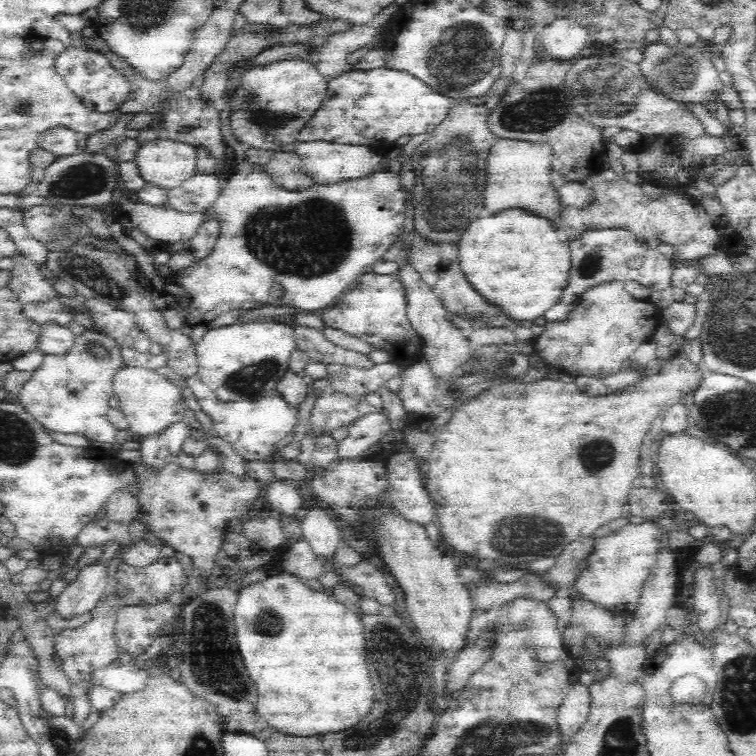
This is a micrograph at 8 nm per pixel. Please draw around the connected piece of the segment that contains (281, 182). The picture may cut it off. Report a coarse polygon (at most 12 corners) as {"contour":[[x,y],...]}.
{"contour":[[275,151],[263,168],[279,187],[306,191],[315,182],[295,153]]}

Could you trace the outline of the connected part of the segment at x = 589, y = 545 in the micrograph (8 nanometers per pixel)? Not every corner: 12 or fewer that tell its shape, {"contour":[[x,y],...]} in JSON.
{"contour":[[578,538],[564,548],[545,579],[559,595],[572,592],[580,560],[594,538]]}

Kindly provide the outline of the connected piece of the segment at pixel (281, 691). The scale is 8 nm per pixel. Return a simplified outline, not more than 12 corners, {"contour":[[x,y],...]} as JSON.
{"contour":[[283,571],[234,624],[257,714],[352,728],[375,698],[360,617]]}

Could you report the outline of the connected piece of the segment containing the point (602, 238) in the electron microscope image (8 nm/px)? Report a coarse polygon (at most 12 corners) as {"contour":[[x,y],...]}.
{"contour":[[627,228],[584,230],[570,242],[572,270],[554,322],[593,285],[671,285],[672,257]]}

